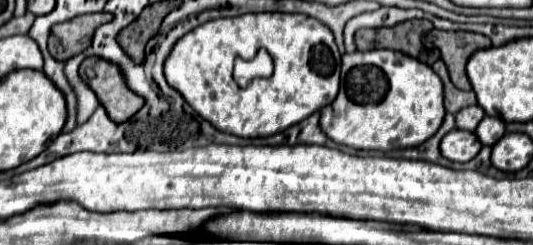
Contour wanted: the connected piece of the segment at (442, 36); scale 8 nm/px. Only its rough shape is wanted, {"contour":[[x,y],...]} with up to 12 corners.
{"contour":[[434,31],[452,83],[472,85],[466,63],[490,39],[468,31]]}

